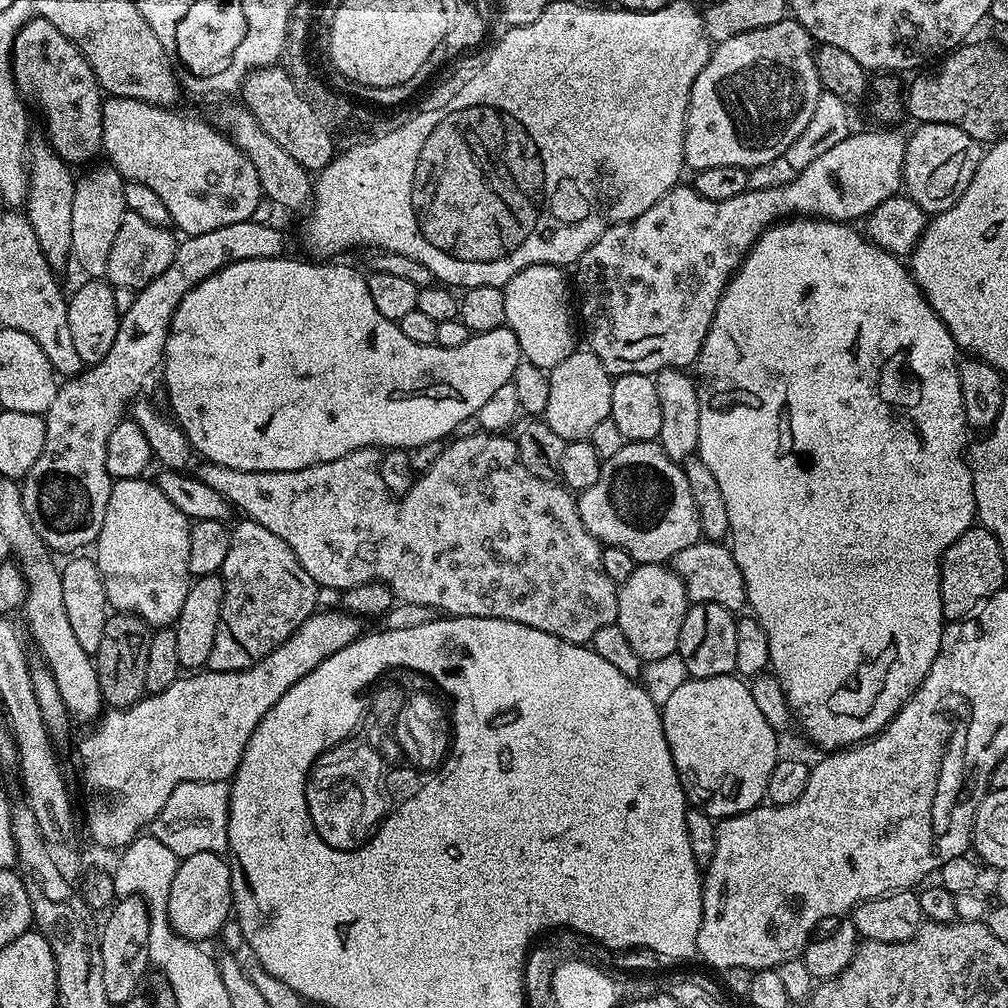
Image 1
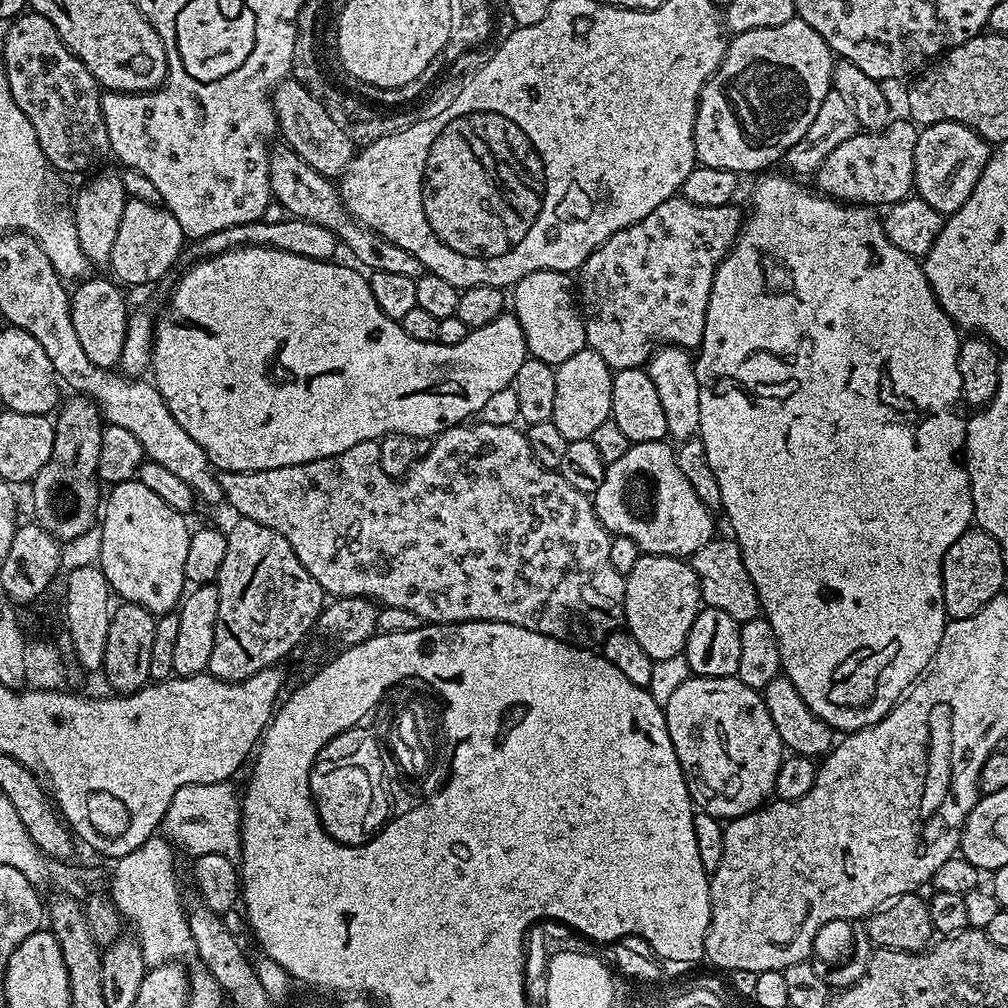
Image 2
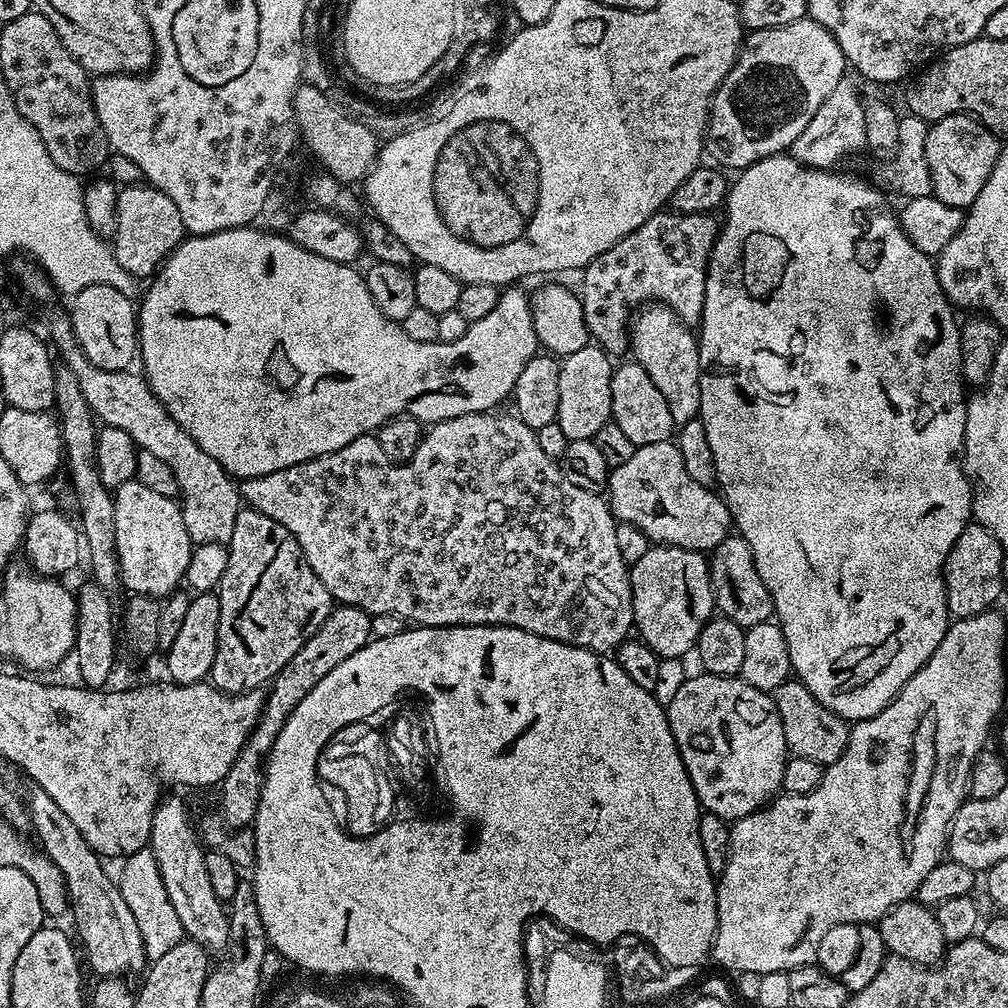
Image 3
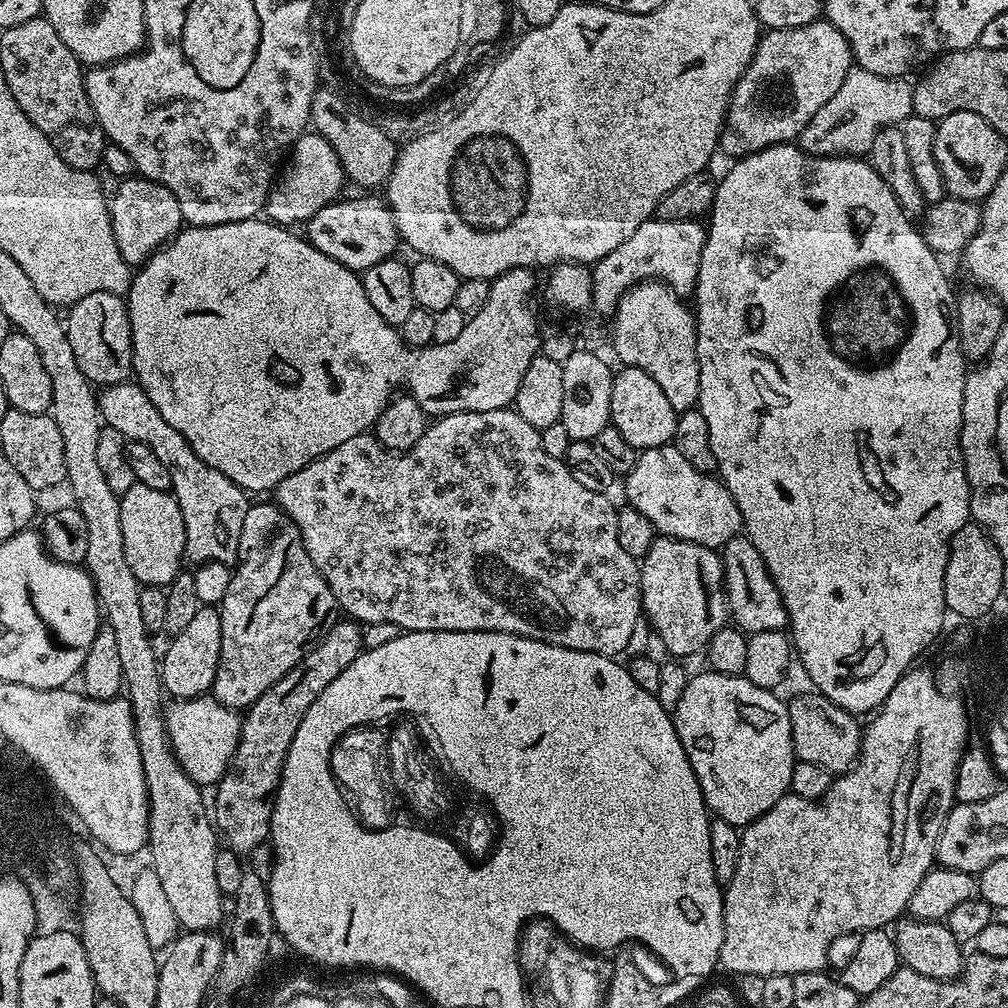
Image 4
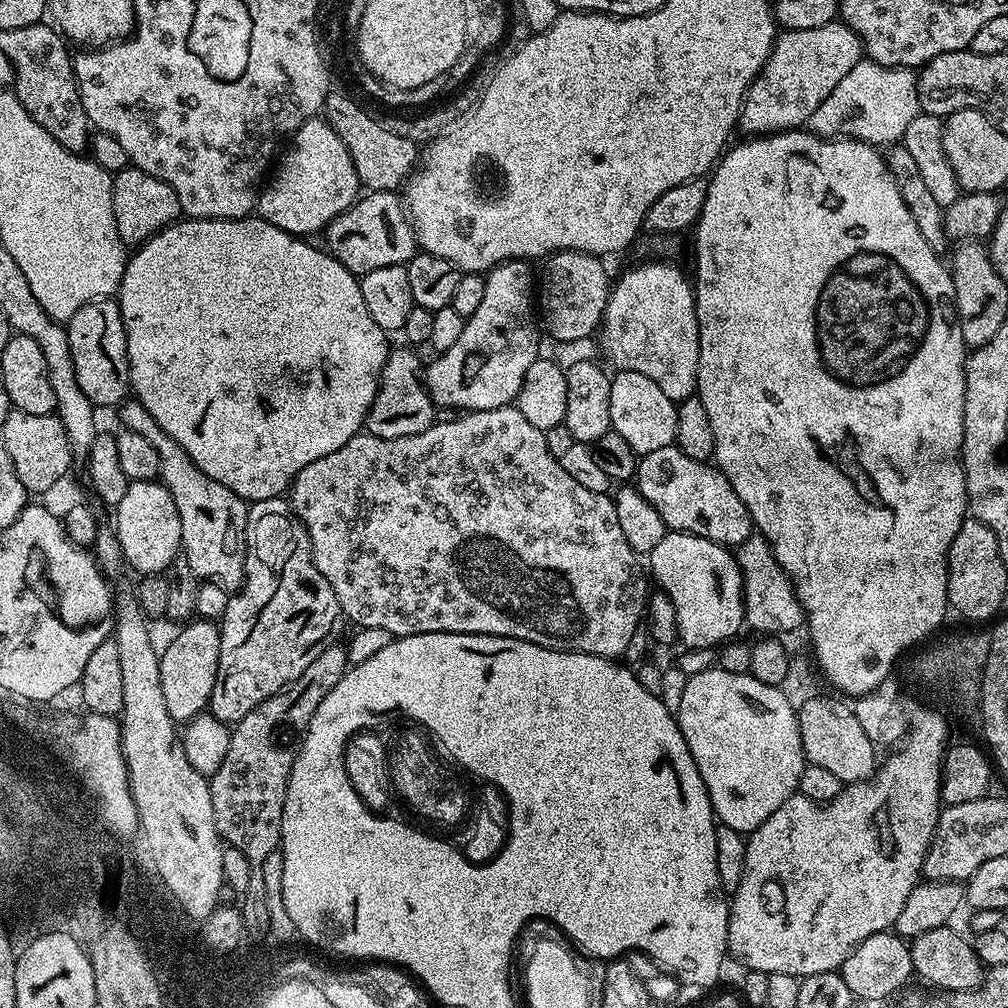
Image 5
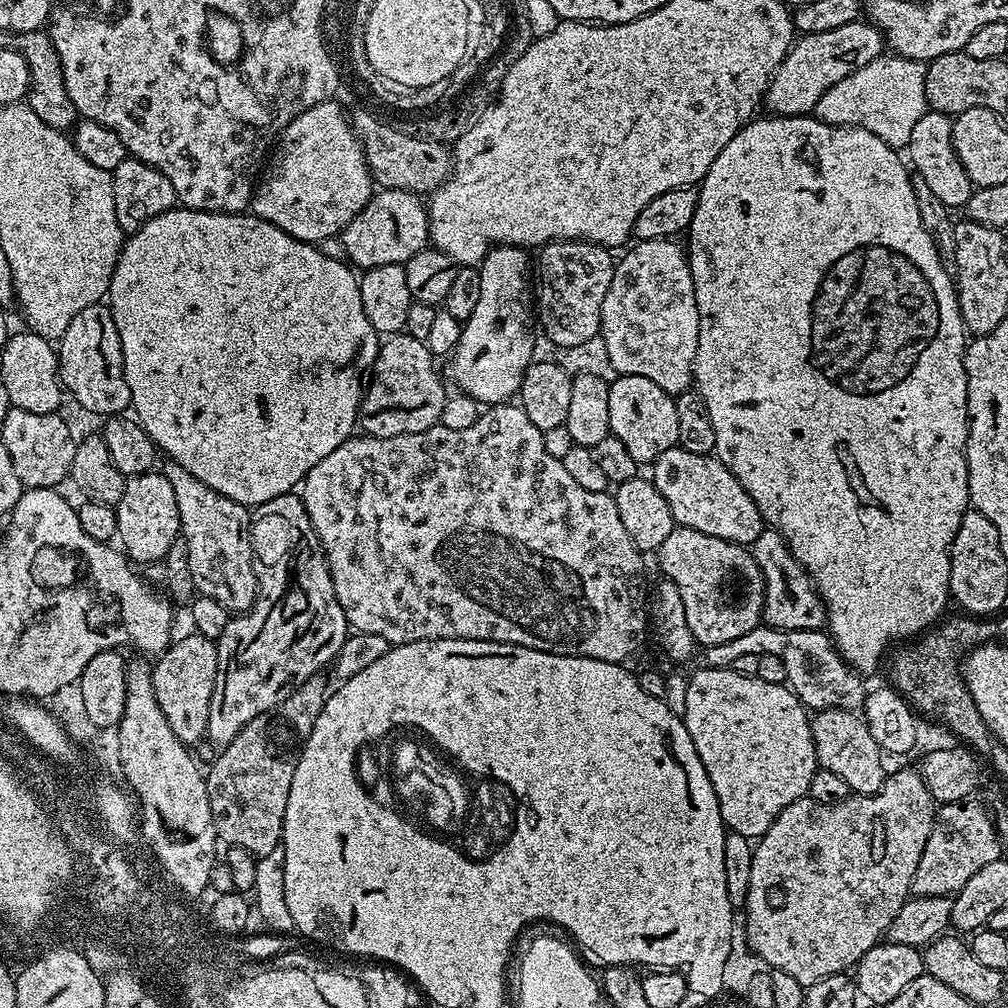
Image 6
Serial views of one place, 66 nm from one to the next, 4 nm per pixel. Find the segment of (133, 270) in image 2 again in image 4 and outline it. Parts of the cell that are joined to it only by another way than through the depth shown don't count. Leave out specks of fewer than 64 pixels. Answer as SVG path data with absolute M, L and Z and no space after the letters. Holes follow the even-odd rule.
M133 174L117 184L120 185L113 192L111 189L108 202L114 242L118 242L118 254L122 254L128 265L142 266L185 227L182 206L178 206L178 198L174 198L166 186L147 180L142 175Z

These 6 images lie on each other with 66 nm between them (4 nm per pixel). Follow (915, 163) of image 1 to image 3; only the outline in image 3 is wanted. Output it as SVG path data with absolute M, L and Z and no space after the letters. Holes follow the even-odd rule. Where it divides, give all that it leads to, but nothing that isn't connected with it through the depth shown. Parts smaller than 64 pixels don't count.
M952 115L933 123L926 134L926 166L932 179L932 195L946 202L946 206L967 210L982 194L1001 147L1001 137L972 115Z

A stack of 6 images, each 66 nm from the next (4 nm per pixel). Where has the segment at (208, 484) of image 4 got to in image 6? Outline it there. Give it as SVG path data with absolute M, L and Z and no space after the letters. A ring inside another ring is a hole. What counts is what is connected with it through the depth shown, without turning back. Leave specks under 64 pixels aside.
M168 462L162 474L174 486L174 502L178 502L180 534L189 550L193 586L199 595L214 598L229 614L243 614L256 601L256 571L252 565L250 512L247 507L198 482L182 466Z

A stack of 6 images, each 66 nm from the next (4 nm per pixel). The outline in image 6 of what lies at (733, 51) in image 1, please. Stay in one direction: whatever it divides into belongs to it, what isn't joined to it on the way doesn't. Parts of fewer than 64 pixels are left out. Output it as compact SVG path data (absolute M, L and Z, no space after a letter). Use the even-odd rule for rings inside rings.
M860 18L822 34L801 35L772 75L766 93L767 111L777 116L803 116L811 113L818 98L822 98L822 94L830 90L834 82L842 82L842 78L846 78L855 68L874 62L885 48L882 33Z

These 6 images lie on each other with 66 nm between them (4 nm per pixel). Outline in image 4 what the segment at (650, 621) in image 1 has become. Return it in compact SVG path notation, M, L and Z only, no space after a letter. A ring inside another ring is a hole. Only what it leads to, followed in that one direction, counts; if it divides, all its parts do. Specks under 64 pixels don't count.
M672 536L653 539L650 550L639 561L640 565L640 603L646 620L652 623L658 639L664 643L669 657L684 658L695 652L703 653L710 638L719 628L729 623L728 600L724 597L724 561L715 548L698 546L692 540L676 540Z

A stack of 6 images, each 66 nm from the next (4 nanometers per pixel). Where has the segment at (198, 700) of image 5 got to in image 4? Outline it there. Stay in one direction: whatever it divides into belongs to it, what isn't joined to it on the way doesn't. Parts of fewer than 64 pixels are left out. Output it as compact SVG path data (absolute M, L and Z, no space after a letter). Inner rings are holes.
M200 606L194 618L177 636L171 637L169 646L162 652L160 683L169 697L189 700L192 696L205 695L214 682L218 658L222 650L222 618L212 606Z

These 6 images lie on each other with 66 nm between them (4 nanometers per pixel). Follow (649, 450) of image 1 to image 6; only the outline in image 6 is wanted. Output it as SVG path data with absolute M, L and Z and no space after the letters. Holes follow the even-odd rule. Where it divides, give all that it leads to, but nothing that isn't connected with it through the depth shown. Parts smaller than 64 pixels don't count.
M677 446L651 461L650 468L650 479L662 498L666 498L666 506L670 506L672 519L679 527L693 528L702 534L745 546L752 545L758 534L764 532L766 525L758 506L754 506L754 498L742 490L738 478L734 478L715 455L690 454Z

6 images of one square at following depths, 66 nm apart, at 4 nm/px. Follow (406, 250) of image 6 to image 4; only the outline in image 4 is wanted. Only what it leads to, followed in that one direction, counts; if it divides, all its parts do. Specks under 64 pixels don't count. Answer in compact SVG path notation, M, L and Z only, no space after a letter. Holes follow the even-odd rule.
M360 194L357 200L341 198L333 204L327 204L306 222L306 239L313 244L326 258L342 262L354 273L362 274L370 266L395 257L396 244L401 243L400 231L394 220L392 209L376 194Z

